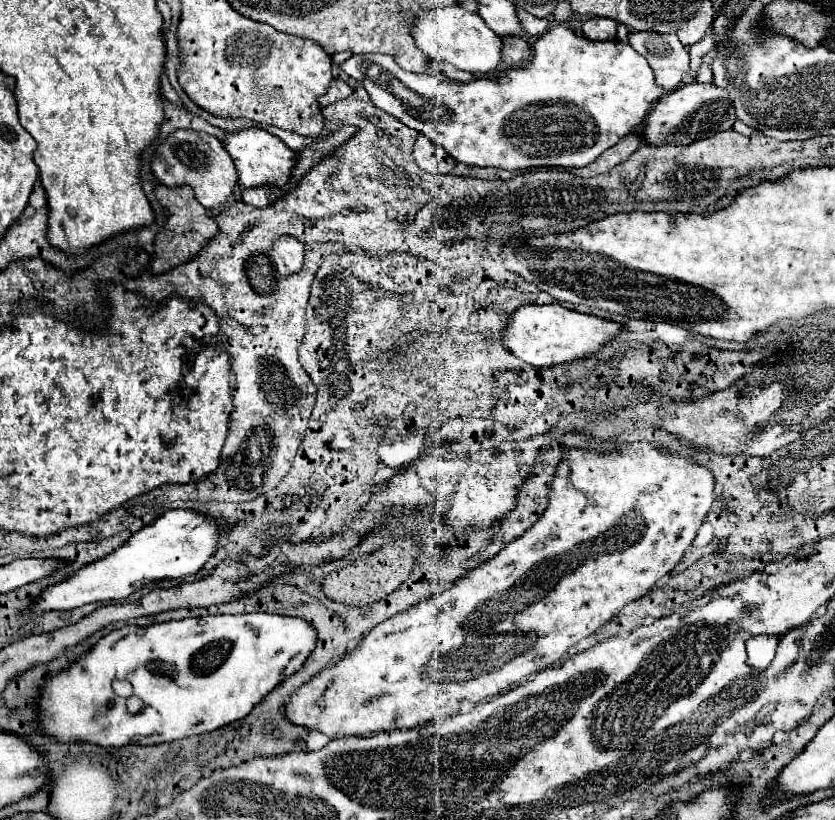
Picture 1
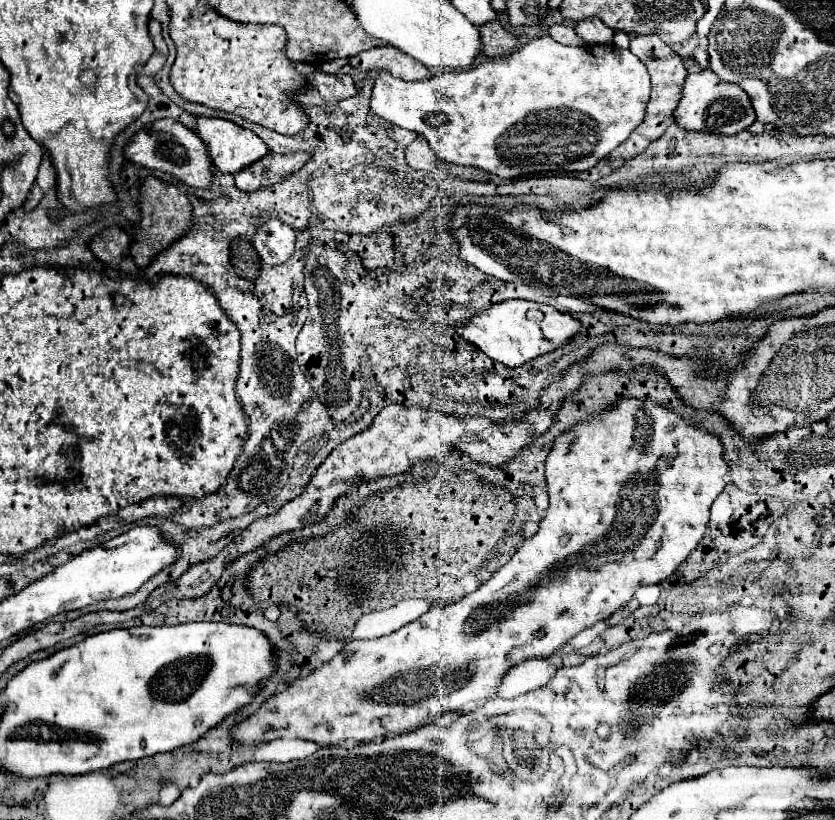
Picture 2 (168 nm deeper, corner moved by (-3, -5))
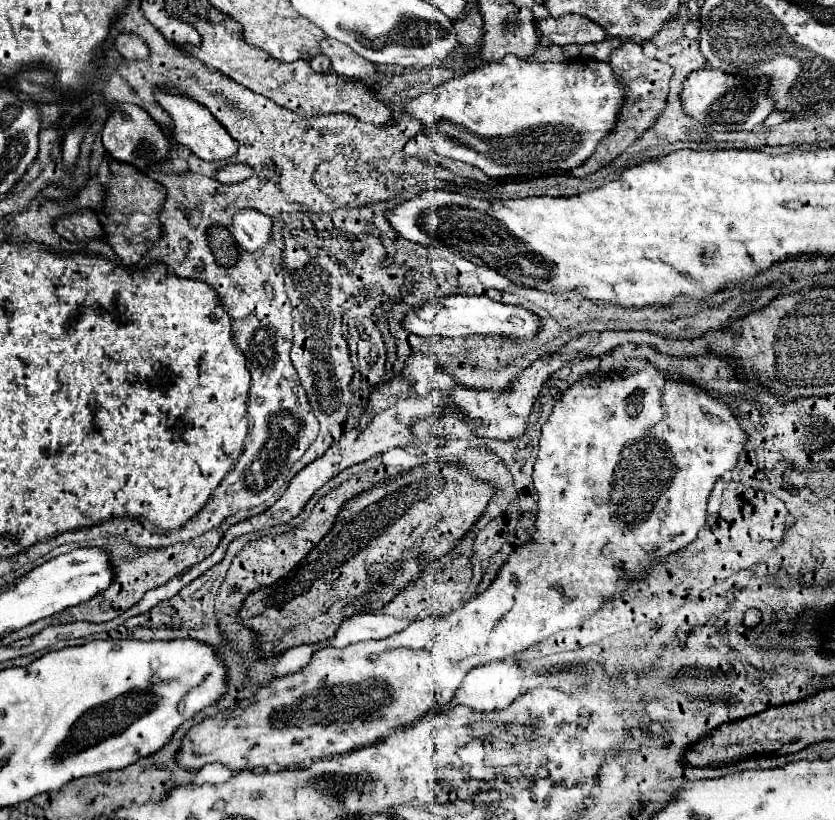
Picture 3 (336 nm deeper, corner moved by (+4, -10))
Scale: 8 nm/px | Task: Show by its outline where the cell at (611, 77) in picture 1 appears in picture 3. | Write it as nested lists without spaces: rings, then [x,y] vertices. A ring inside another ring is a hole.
[[[508,54],[500,62],[484,64],[466,72],[462,78],[452,78],[424,92],[406,104],[406,112],[422,122],[440,156],[472,164],[490,178],[504,178],[570,172],[584,164],[604,138],[604,132],[616,124],[620,100],[624,100],[624,88],[620,88],[620,82],[612,76],[612,68],[608,68],[606,62],[578,58],[578,62],[572,64],[542,64],[518,60]]]

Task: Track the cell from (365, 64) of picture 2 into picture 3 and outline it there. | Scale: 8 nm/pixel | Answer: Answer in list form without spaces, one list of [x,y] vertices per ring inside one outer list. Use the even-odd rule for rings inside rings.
[[[322,38],[320,54],[324,54],[330,60],[330,64],[332,64],[330,68],[340,76],[354,78],[354,80],[366,80],[366,78],[374,78],[378,74],[374,64],[368,64],[368,60],[360,60],[360,56],[356,56],[356,52],[340,46],[336,40]]]

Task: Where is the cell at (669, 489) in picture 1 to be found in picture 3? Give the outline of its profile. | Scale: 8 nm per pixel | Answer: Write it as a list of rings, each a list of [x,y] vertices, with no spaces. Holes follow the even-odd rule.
[[[634,360],[632,366],[618,370],[618,372],[594,372],[594,374],[584,374],[578,382],[574,382],[570,388],[566,388],[560,396],[560,400],[554,404],[552,414],[548,416],[546,424],[542,426],[542,436],[540,436],[540,450],[536,456],[536,464],[534,464],[534,488],[538,492],[538,518],[536,518],[536,536],[530,544],[524,544],[520,548],[514,550],[514,554],[510,554],[510,558],[504,562],[504,566],[500,568],[496,580],[490,584],[490,588],[486,592],[482,592],[480,596],[476,596],[474,600],[470,600],[468,604],[464,604],[462,608],[448,612],[440,618],[424,618],[424,620],[414,620],[410,622],[410,626],[402,632],[398,632],[396,636],[384,638],[384,640],[368,640],[368,642],[356,642],[350,644],[346,648],[332,648],[326,646],[318,652],[314,652],[312,660],[294,674],[286,674],[280,678],[274,678],[272,682],[264,684],[258,688],[256,694],[252,694],[250,698],[240,700],[234,708],[228,710],[220,710],[214,718],[206,718],[204,722],[192,726],[186,732],[186,740],[192,744],[192,750],[180,750],[176,752],[176,764],[184,770],[202,770],[206,764],[214,764],[220,762],[226,768],[230,768],[232,772],[242,772],[242,770],[256,770],[256,768],[276,768],[276,770],[290,770],[290,768],[298,768],[304,766],[304,762],[314,762],[320,758],[332,758],[336,754],[348,754],[352,750],[364,748],[368,744],[374,744],[376,738],[382,738],[390,732],[394,732],[396,728],[402,726],[410,726],[416,720],[420,720],[430,708],[442,708],[446,706],[456,688],[460,686],[460,680],[474,668],[480,664],[488,664],[494,660],[504,660],[520,650],[526,650],[534,644],[538,644],[540,640],[548,638],[550,634],[558,632],[558,630],[566,630],[566,628],[574,628],[580,626],[592,612],[596,612],[598,608],[602,608],[604,602],[608,602],[614,594],[620,594],[628,588],[628,582],[634,576],[642,576],[646,572],[646,568],[656,562],[656,558],[666,556],[670,552],[676,552],[684,546],[688,546],[698,530],[706,524],[706,502],[708,496],[714,488],[714,482],[726,472],[732,470],[738,462],[740,452],[744,450],[744,444],[748,442],[748,434],[740,428],[738,418],[734,416],[734,412],[728,408],[728,404],[710,394],[706,388],[688,384],[688,382],[680,382],[678,376],[668,376],[664,372],[660,372],[658,368],[654,368],[650,362],[642,362],[642,360]]]

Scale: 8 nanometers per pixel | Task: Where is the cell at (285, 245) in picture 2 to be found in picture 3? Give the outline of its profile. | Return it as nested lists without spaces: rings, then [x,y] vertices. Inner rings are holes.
[[[246,208],[232,216],[230,232],[240,248],[252,252],[256,248],[262,248],[270,240],[272,220],[258,210]]]

